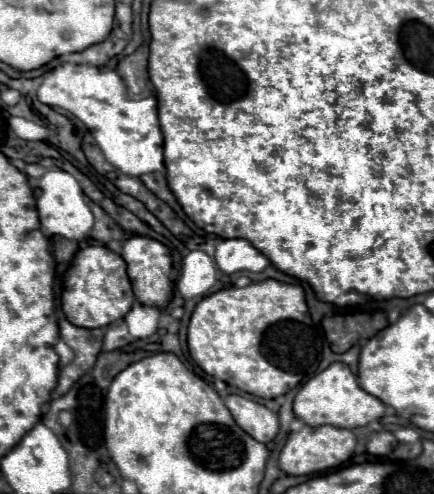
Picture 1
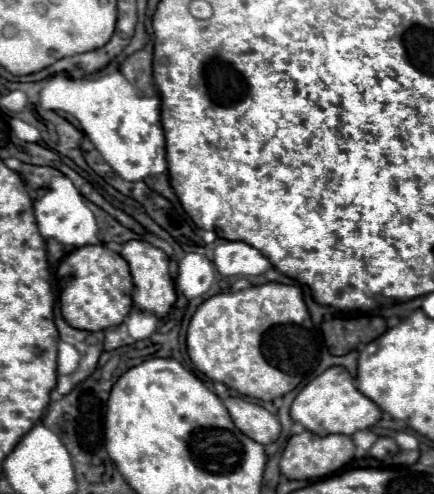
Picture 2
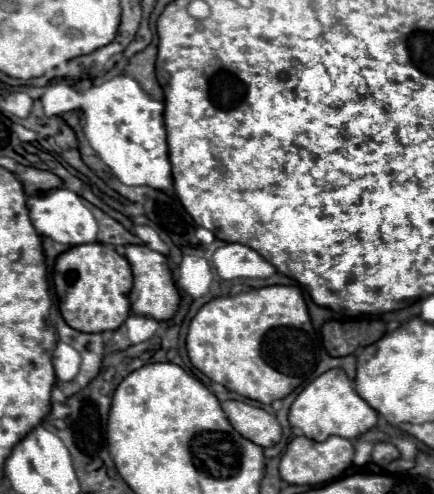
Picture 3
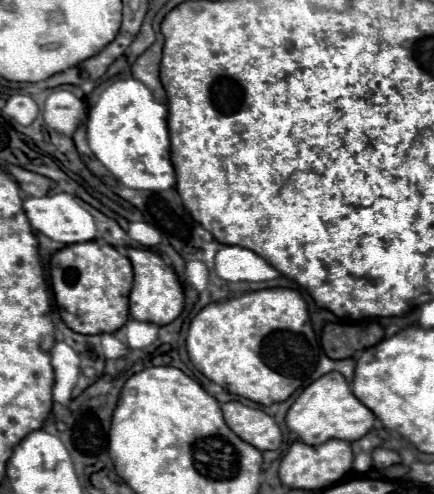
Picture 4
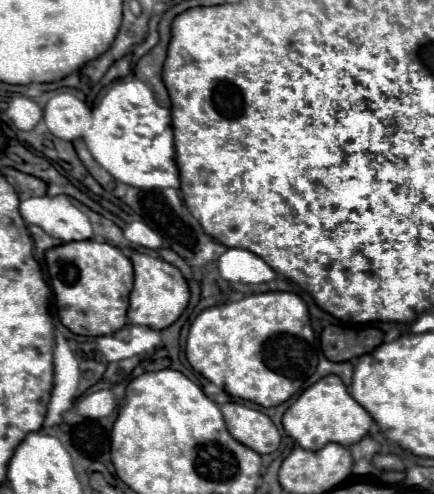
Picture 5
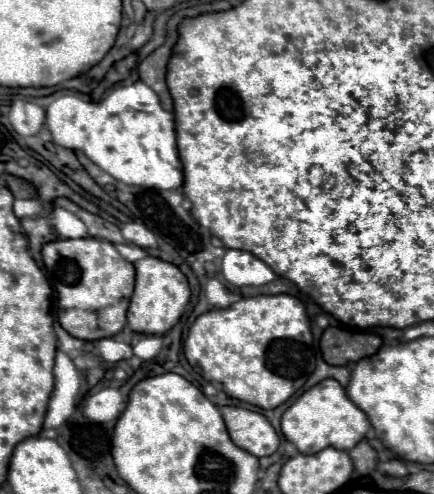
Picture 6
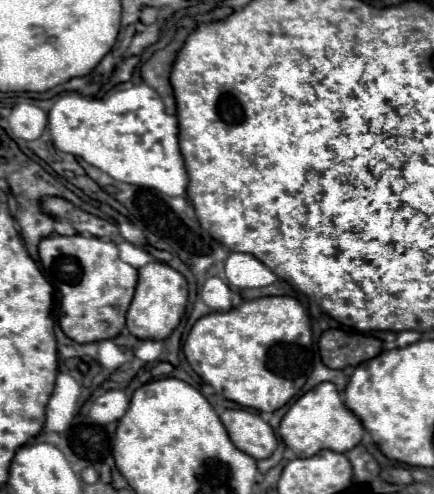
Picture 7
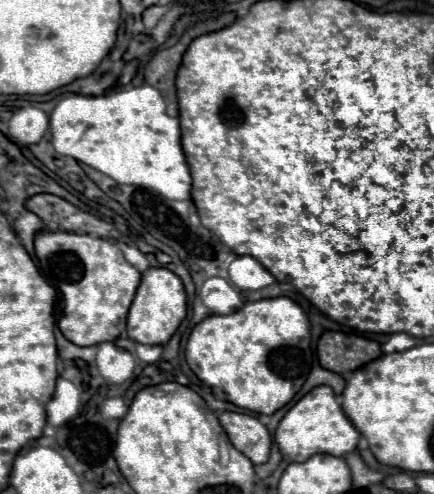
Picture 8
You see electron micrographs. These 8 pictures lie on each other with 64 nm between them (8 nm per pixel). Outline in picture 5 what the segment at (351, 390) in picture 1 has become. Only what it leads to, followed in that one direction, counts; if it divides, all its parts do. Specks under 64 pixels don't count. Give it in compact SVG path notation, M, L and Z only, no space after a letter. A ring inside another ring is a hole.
M324 376L310 388L306 388L296 402L286 410L282 418L284 430L306 450L316 450L322 448L328 442L338 442L344 446L352 446L358 440L362 440L370 426L374 424L372 416L348 394L344 382L336 376Z

